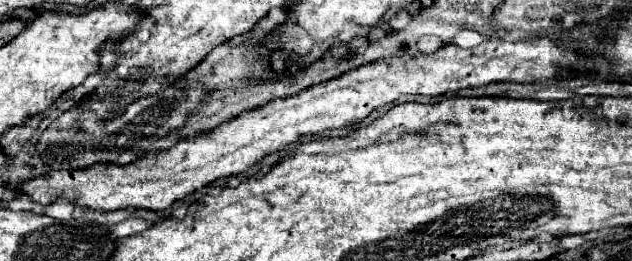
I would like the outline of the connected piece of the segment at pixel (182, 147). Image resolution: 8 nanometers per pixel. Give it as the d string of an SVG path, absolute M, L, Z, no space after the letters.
M547 37L525 41L525 43L523 41L509 43L509 41L501 41L501 39L487 39L473 49L461 49L457 45L445 45L431 55L417 55L417 57L411 57L407 61L405 61L405 57L387 57L387 61L381 59L383 63L361 65L361 67L357 67L357 69L353 69L353 71L349 71L349 73L345 73L333 81L313 85L313 87L301 91L299 95L293 95L287 99L273 99L271 103L267 103L259 109L247 111L247 113L239 115L237 119L215 127L207 135L195 135L191 139L183 139L167 151L143 155L137 161L123 165L123 167L99 163L99 165L91 165L85 171L57 171L53 177L47 175L47 177L37 177L37 179L25 181L19 187L19 193L27 193L33 201L37 201L41 205L49 205L55 199L65 197L71 203L79 203L79 205L85 205L91 209L101 209L101 211L115 211L115 209L163 211L163 209L171 207L175 201L191 195L193 191L209 185L215 179L243 173L247 167L261 161L267 153L275 153L275 151L285 149L289 143L297 141L301 135L323 133L323 131L331 131L331 129L345 129L353 123L359 123L377 107L397 101L399 95L403 95L403 93L419 93L419 95L437 97L437 95L443 95L447 91L457 91L457 89L465 89L465 87L483 87L483 85L489 85L493 81L529 83L529 81L545 81L545 79L569 79L569 73L563 65L575 63L579 59L581 59L581 55L577 55L571 49L563 49L563 45L553 45L553 41Z

